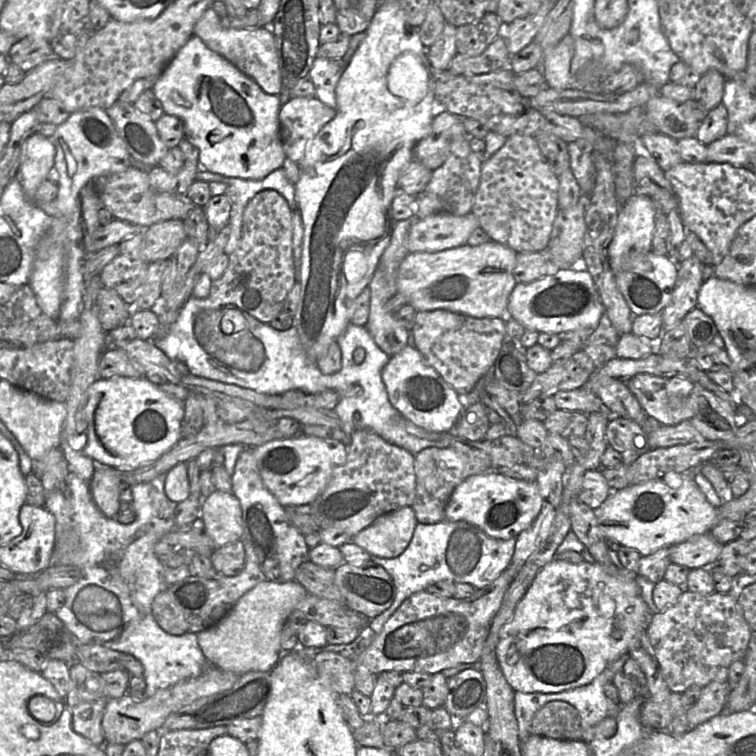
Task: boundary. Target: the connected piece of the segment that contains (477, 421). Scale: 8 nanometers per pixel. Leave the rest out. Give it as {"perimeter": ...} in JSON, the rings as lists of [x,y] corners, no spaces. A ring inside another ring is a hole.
{"perimeter":[[[477,402],[466,411],[463,409],[460,413],[462,417],[458,418],[454,427],[454,436],[469,441],[483,440],[491,425],[486,416],[486,407],[483,403]]]}

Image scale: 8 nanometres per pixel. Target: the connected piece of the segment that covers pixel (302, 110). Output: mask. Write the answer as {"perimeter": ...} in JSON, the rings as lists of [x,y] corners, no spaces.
{"perimeter":[[[315,96],[291,98],[281,105],[279,133],[286,158],[296,163],[300,162],[308,144],[335,114],[335,109]]]}

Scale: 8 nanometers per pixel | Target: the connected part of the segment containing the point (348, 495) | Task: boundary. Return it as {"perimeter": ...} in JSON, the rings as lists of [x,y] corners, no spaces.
{"perimeter":[[[363,429],[351,433],[346,448],[346,462],[333,470],[325,490],[311,505],[320,529],[338,528],[354,536],[379,516],[412,506],[416,497],[415,455]]]}

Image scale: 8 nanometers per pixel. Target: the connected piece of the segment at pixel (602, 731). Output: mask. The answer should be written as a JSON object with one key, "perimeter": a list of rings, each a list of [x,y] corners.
{"perimeter":[[[554,700],[545,704],[534,716],[530,733],[558,740],[582,740],[586,743],[596,738],[610,738],[617,732],[615,717],[607,717],[595,726],[584,723],[578,710],[566,701]]]}

